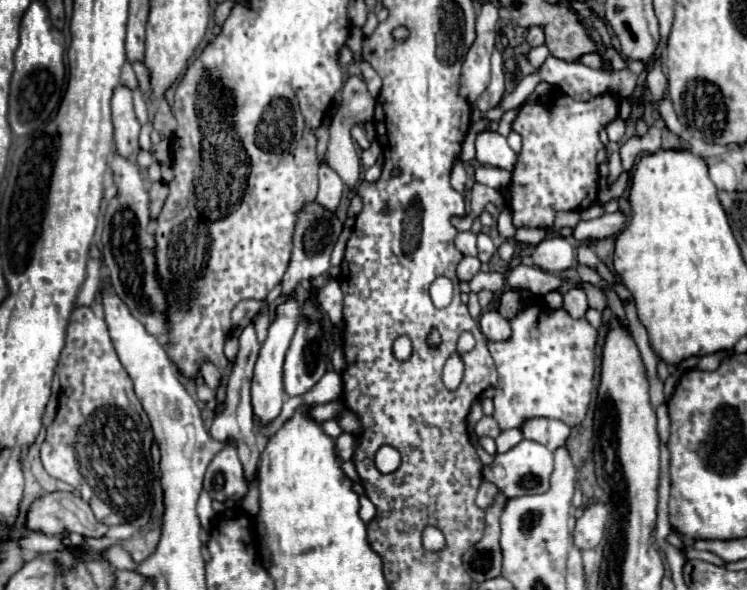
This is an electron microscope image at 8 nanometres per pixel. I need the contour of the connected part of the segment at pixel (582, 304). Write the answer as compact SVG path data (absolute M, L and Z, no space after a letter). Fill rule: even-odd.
M574 286L564 294L564 308L570 312L570 316L580 318L586 314L588 310L588 300L586 300L586 292L582 286Z

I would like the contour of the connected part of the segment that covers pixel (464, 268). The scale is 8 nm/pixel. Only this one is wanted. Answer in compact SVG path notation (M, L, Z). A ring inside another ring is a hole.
M464 256L458 264L458 278L468 282L480 270L480 260L474 256Z

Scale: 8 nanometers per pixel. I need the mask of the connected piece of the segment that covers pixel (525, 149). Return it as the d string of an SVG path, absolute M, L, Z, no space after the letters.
M556 90L548 102L526 102L518 108L512 130L522 136L522 150L512 170L512 180L506 190L506 202L516 228L550 228L558 210L586 210L598 202L598 162L596 154L604 146L598 132L618 118L618 94L604 92L588 102L576 102L562 90Z

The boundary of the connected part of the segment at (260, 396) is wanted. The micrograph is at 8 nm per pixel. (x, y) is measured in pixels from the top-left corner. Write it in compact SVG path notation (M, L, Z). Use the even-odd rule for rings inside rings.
M286 298L286 302L278 306L276 318L268 328L268 338L260 348L260 356L254 366L254 378L252 378L252 408L254 408L254 416L260 420L258 428L262 428L262 426L270 424L274 418L278 418L278 414L282 410L284 396L286 396L284 386L282 386L282 364L284 364L286 350L290 346L290 340L294 336L296 324L298 324L298 314L300 314L300 308L298 308L296 300Z

